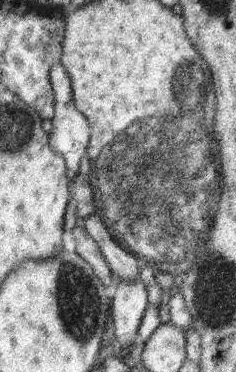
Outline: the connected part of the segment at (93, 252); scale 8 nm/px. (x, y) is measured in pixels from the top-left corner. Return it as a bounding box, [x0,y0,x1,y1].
[72,226,114,287]

